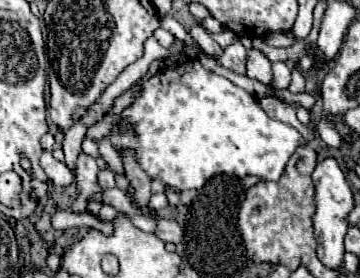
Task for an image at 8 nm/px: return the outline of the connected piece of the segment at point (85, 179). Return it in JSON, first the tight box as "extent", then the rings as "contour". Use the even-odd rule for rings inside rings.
{"extent":[73,152,99,212],"contour":[[[79,152],[79,158],[77,158],[77,200],[73,202],[73,212],[85,212],[85,206],[89,202],[89,196],[93,192],[99,192],[99,184],[97,184],[97,172],[99,172],[99,166],[95,162],[93,156],[85,154],[85,152]]]}

